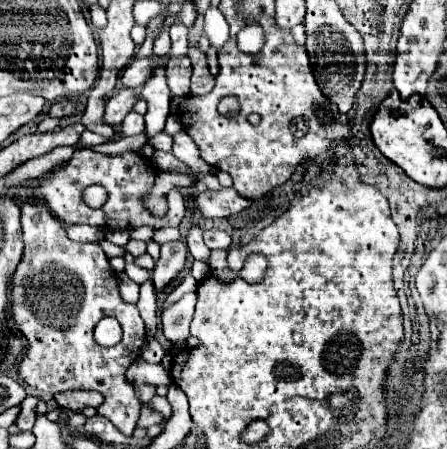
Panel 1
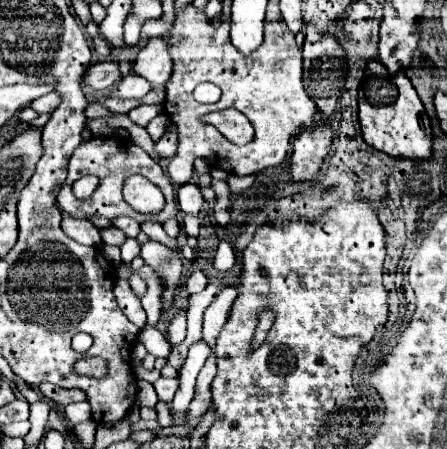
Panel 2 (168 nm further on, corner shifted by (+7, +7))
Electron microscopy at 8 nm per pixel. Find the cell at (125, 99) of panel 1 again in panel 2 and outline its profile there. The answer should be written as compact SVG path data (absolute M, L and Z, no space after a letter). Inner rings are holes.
M128 74L120 82L116 82L116 90L110 92L110 96L116 98L142 98L152 90L146 78L140 78L136 74Z

